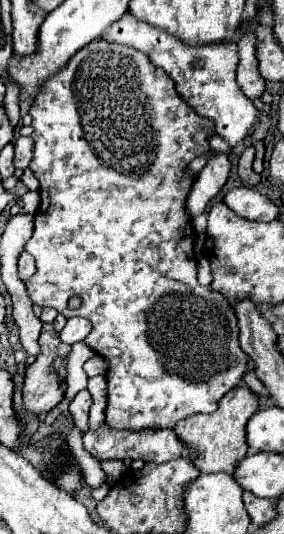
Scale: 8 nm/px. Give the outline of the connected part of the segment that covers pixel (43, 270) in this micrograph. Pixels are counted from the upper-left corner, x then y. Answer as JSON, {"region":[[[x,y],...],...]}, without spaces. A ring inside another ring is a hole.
{"region":[[[96,39],[90,45],[82,47],[68,61],[68,65],[46,83],[46,87],[30,107],[30,117],[34,127],[34,133],[30,135],[34,141],[34,157],[30,161],[30,169],[40,183],[40,196],[44,203],[36,211],[34,233],[30,241],[24,245],[24,251],[28,251],[36,259],[36,269],[38,269],[36,275],[28,279],[26,289],[32,303],[40,307],[54,307],[64,317],[74,317],[74,315],[86,317],[92,323],[92,331],[84,339],[84,343],[90,349],[94,349],[100,357],[104,357],[108,363],[106,425],[112,429],[130,429],[130,431],[174,429],[174,425],[186,417],[216,411],[218,401],[228,391],[232,391],[244,377],[248,357],[238,345],[238,323],[232,305],[224,299],[224,295],[220,295],[212,287],[200,285],[196,279],[196,257],[192,255],[192,221],[184,211],[186,195],[190,191],[190,185],[194,183],[194,179],[186,173],[186,165],[194,157],[210,151],[206,139],[214,135],[212,121],[196,115],[196,111],[192,111],[192,107],[188,107],[176,93],[172,79],[168,79],[164,71],[154,67],[144,53],[120,43],[108,43],[104,39]],[[72,295],[78,295],[82,299],[82,305],[78,309],[68,307],[68,299]]]}

